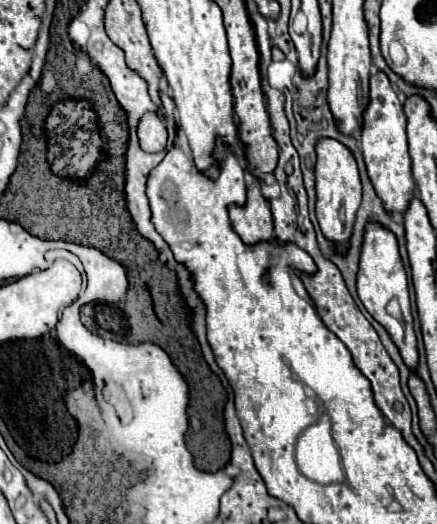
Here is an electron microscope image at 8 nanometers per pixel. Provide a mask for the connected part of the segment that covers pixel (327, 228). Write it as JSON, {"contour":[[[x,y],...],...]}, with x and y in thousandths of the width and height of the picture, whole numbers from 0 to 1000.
{"contour":[[[728,263],[723,271],[723,416],[741,450],[787,477],[801,447],[815,401],[828,382],[828,351],[815,321],[815,305],[783,271],[764,263]]]}

